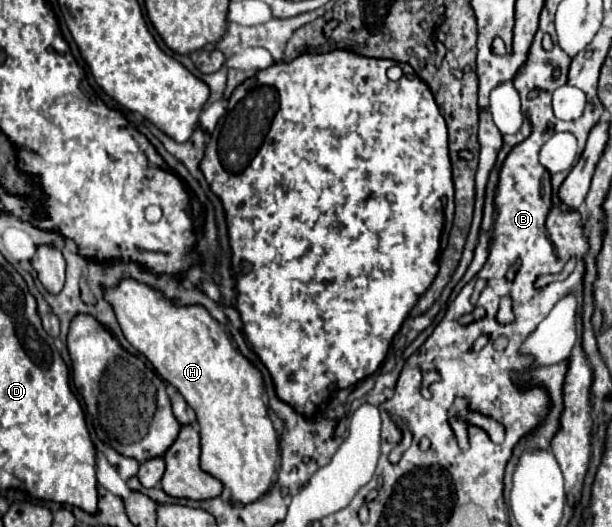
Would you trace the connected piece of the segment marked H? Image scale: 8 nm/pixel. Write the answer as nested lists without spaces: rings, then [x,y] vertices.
[[[121,279],[115,287],[103,287],[105,301],[113,307],[127,341],[143,353],[155,371],[185,397],[197,415],[201,435],[201,469],[225,483],[237,503],[253,503],[263,497],[273,485],[279,465],[279,437],[267,415],[263,401],[261,373],[237,351],[225,333],[225,327],[215,321],[203,305],[177,305],[169,301],[163,291],[149,287],[137,279]]]

